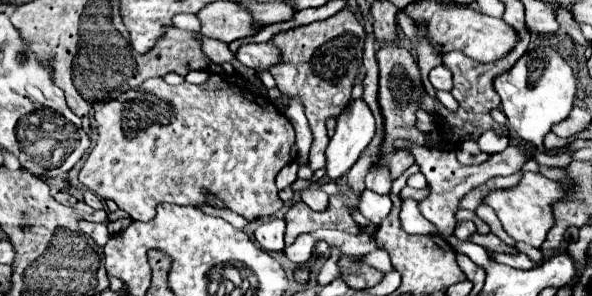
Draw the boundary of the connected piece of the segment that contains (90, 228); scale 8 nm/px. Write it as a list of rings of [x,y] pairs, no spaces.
[[[80,221],[80,223],[82,223],[80,229],[82,229],[86,235],[90,235],[100,247],[106,245],[106,241],[110,239],[110,235],[108,235],[104,223],[86,223],[86,221]]]

